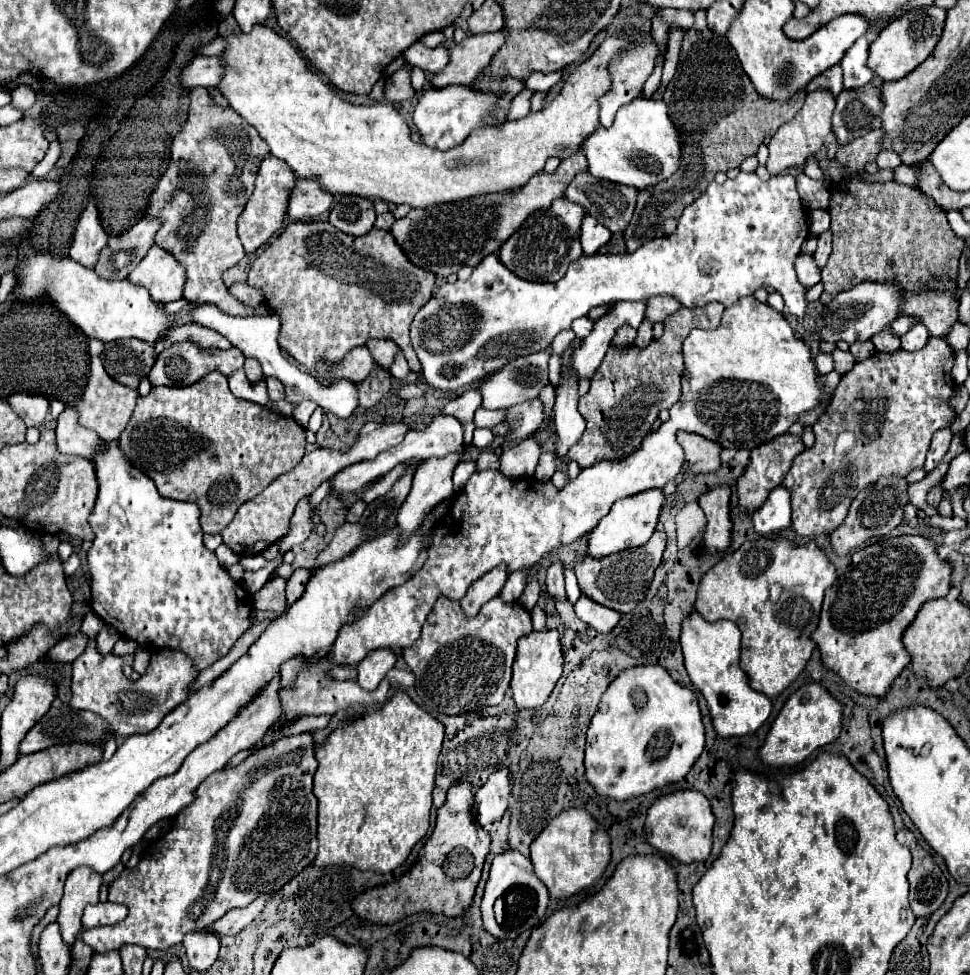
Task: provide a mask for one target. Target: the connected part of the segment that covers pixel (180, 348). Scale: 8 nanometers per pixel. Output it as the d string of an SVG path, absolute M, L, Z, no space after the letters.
M183 342L183 344L175 344L171 348L167 348L163 354L159 354L159 358L155 360L155 366L149 372L149 380L153 386L191 386L193 382L199 382L199 378L203 378L205 374L217 370L225 376L231 376L235 370L239 370L243 366L245 358L237 348L229 348L229 350L215 350L215 348L199 348L195 344Z

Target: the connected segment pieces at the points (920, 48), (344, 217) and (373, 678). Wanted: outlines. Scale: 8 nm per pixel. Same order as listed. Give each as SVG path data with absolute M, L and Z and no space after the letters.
M925 6L925 8L915 8L901 18L893 20L889 26L885 26L873 44L869 46L869 60L867 66L879 76L883 82L895 82L905 78L905 74L913 72L919 64L927 60L927 56L933 52L935 44L941 38L943 32L943 22L945 22L945 10L937 6Z
M337 196L329 214L329 224L349 236L365 236L375 222L373 202L361 196Z
M381 648L381 650L369 652L367 658L363 658L363 662L357 666L359 686L367 692L373 692L379 686L379 682L385 678L385 674L393 668L393 664L395 664L393 650Z

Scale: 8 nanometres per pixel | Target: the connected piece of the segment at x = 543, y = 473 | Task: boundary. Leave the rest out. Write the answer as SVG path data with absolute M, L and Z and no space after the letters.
M543 452L539 456L539 464L535 468L535 478L541 480L541 482L545 482L545 480L549 482L553 472L555 472L555 454L553 452Z

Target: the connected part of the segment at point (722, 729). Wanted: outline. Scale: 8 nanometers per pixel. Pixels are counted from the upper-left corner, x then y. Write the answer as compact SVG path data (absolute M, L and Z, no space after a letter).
M697 612L685 620L681 630L681 646L685 654L685 668L693 686L703 694L713 718L715 732L723 738L753 734L771 714L771 700L749 688L745 672L739 668L741 632L733 622L705 622Z

